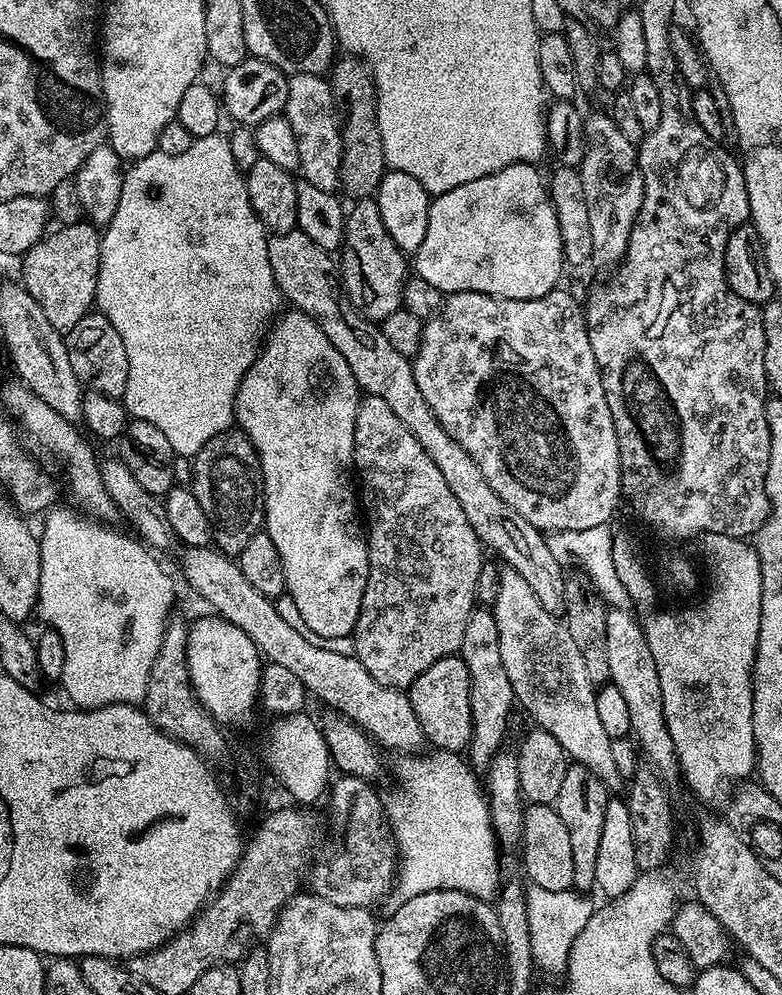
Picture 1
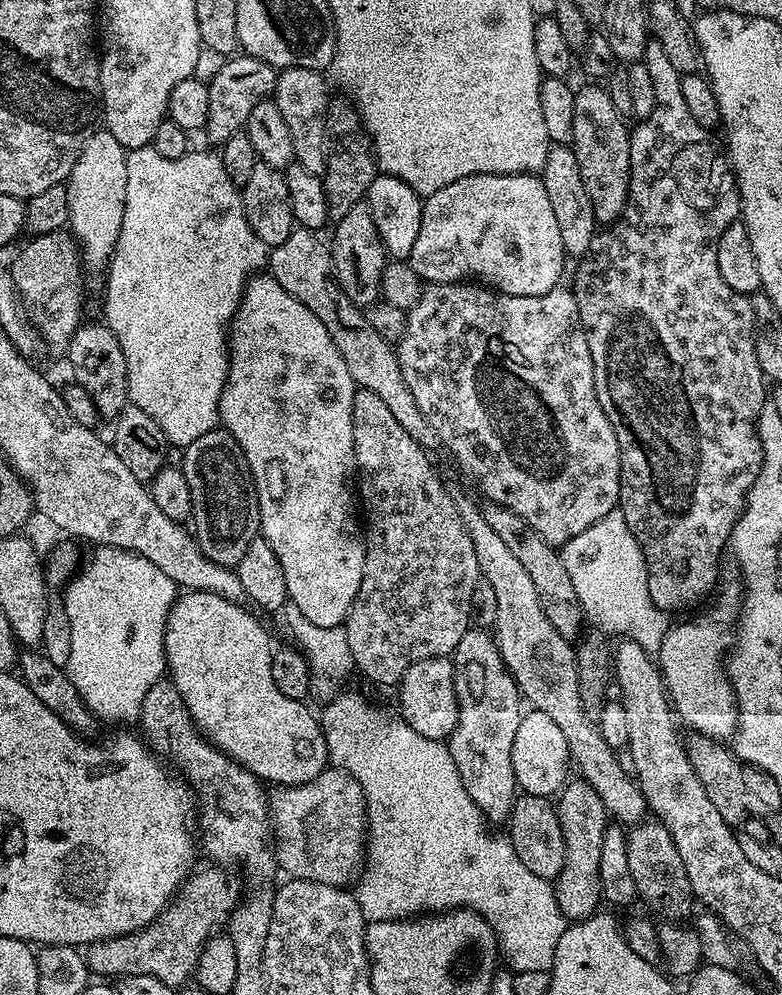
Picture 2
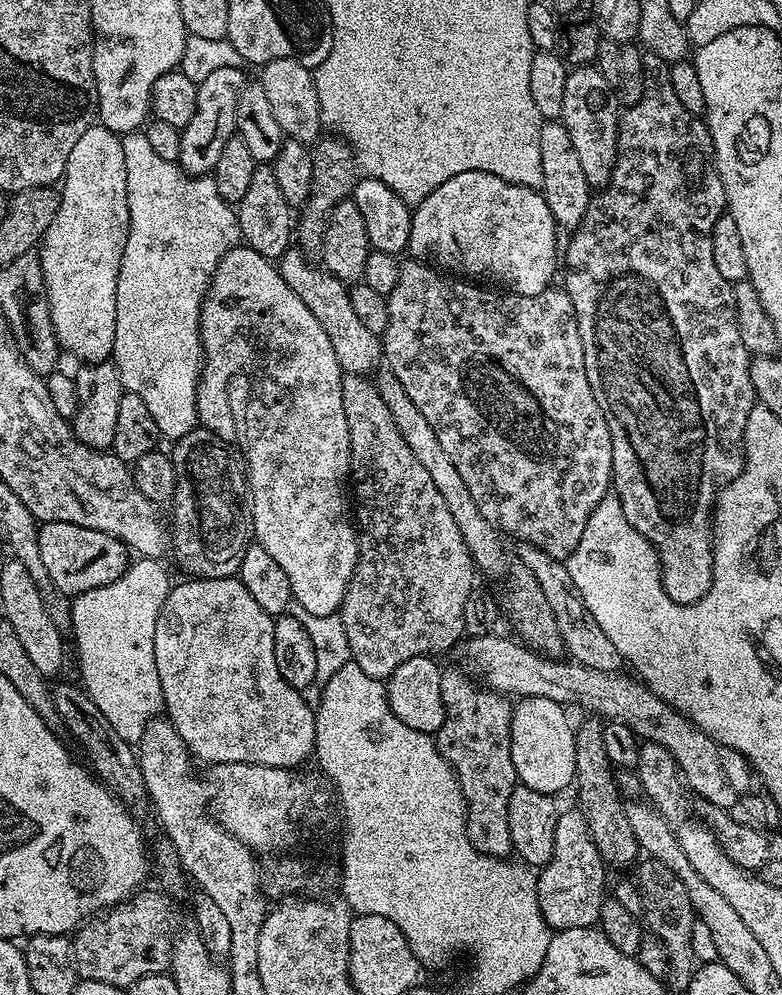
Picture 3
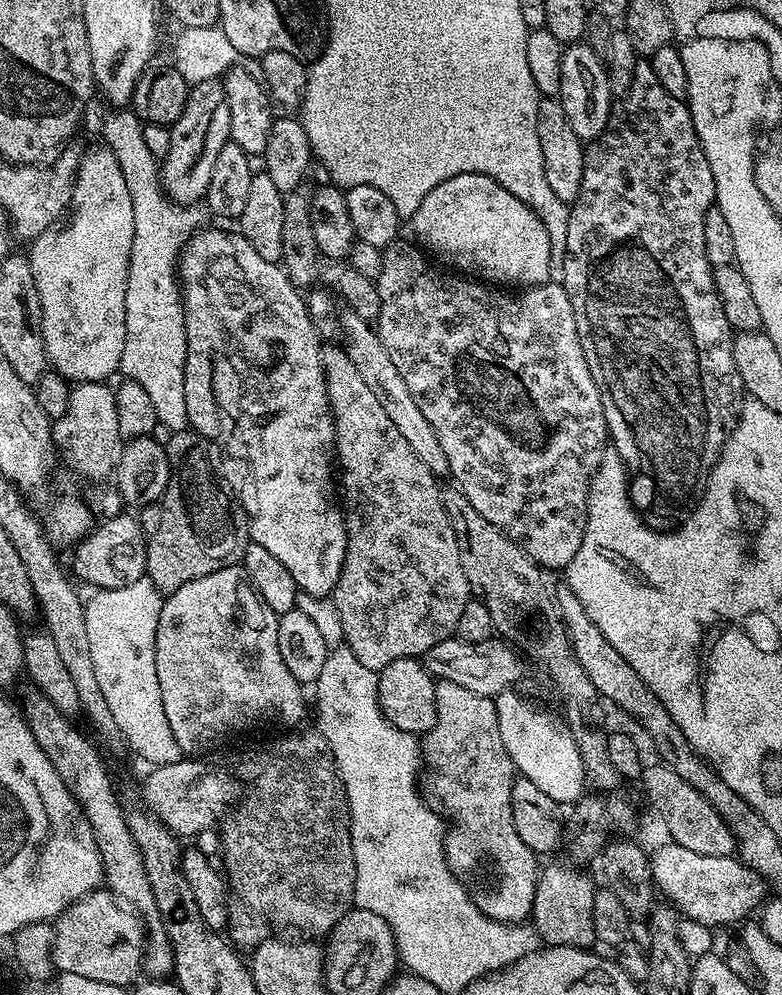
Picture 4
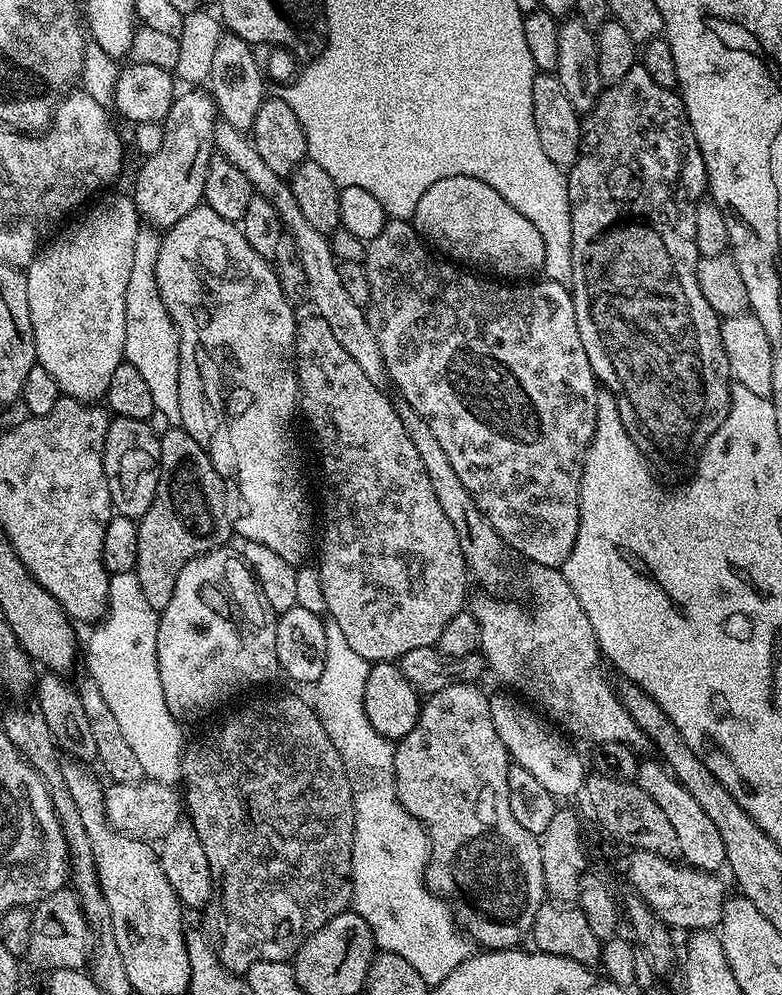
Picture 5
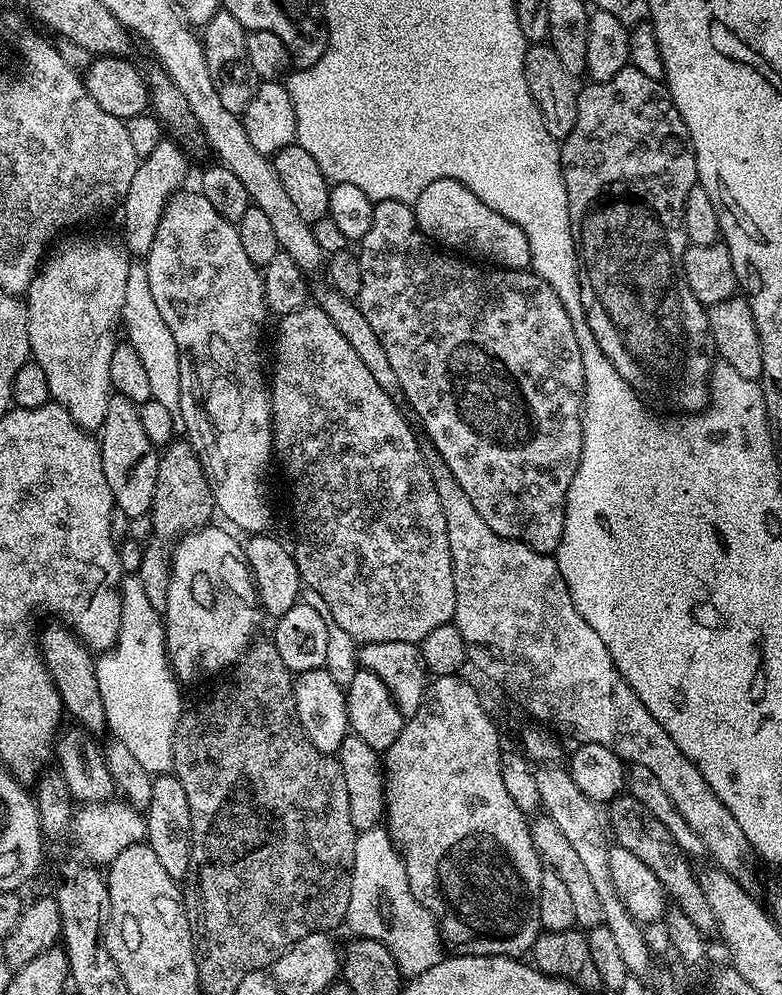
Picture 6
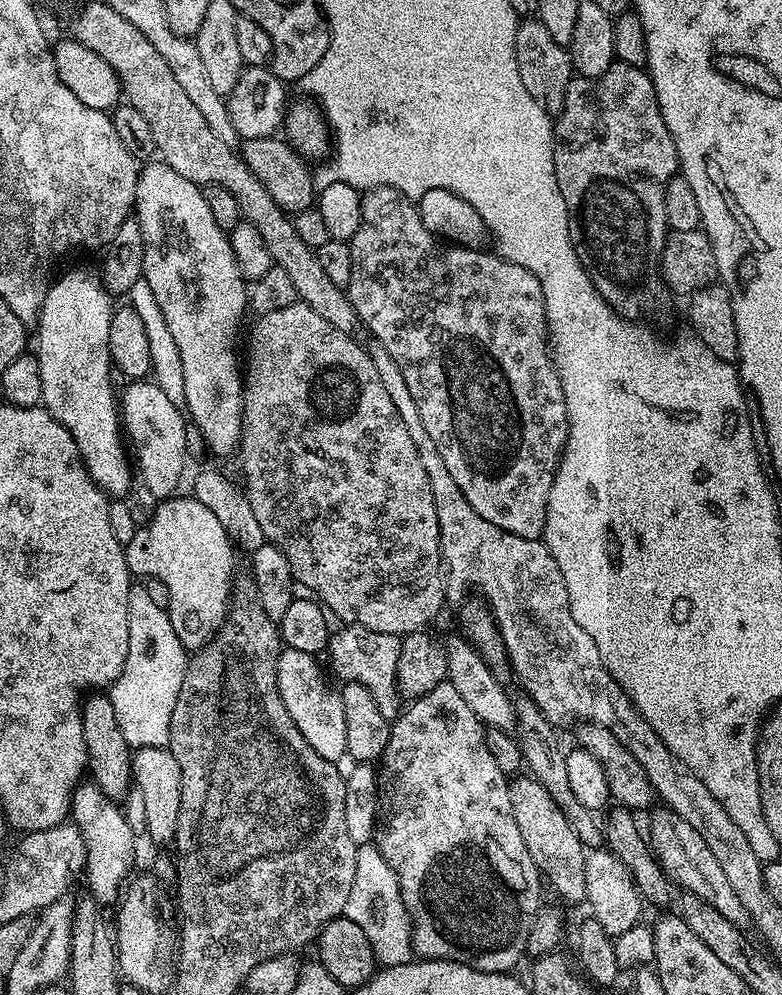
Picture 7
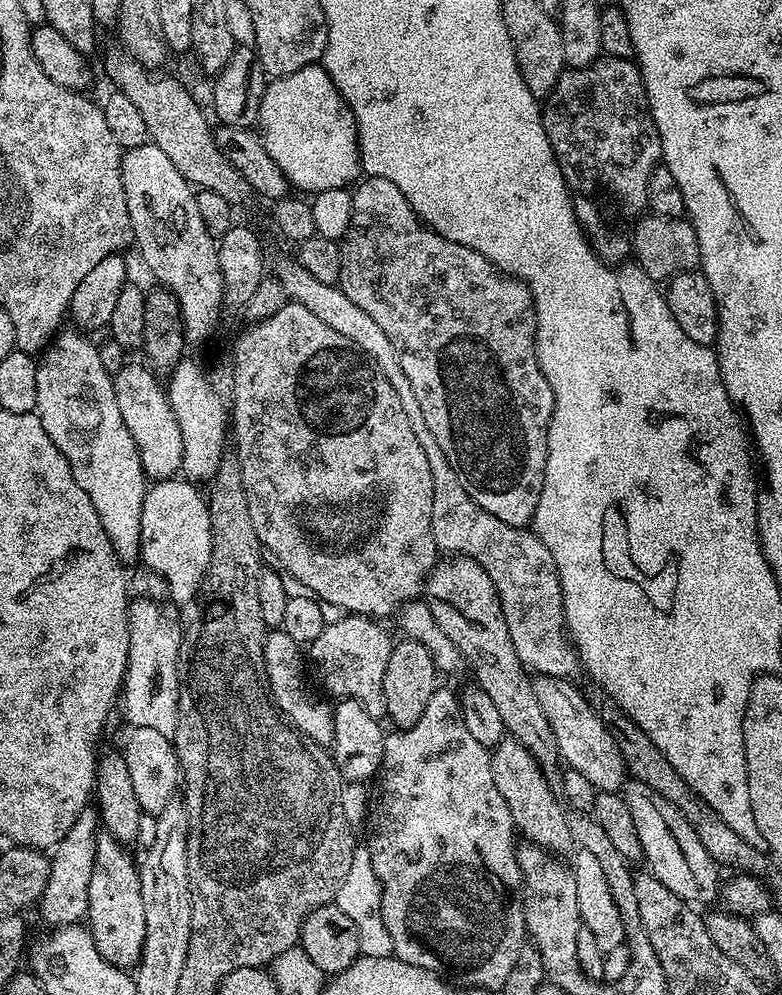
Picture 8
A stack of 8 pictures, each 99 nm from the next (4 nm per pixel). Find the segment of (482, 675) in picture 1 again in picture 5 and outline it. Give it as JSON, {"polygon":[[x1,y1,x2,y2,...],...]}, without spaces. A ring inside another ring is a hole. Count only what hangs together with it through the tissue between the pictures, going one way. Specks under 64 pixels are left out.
{"polygon":[[453,682,421,703,418,722,414,726,414,730,410,730,410,734,406,734,406,738,402,738,395,745,396,797,402,802,404,809,428,831,430,851,424,864,424,880,428,883,428,889,431,892,444,897,451,904,452,914,456,918,456,925,460,931,468,937,473,945,480,944,476,946,484,950,514,948,521,943,520,939,523,936,525,939,531,933,534,918,540,907,546,902,544,875,542,874,542,850,537,836,523,828,518,823,518,818,514,818,514,814,510,810,510,790,506,786,510,757,502,738,498,738,498,730,494,730,494,718,490,718,489,693,476,687,480,686,472,682]]}

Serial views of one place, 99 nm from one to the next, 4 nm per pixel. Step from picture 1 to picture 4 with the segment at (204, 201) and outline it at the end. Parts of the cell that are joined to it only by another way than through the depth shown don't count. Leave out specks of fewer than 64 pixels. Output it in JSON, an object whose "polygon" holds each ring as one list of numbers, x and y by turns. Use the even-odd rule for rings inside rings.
{"polygon":[[112,110,104,120,103,143,114,154,114,158,118,158,118,166,122,166,122,178,126,178,126,190,130,190,130,202,134,202,134,246,130,250,130,270,126,282,126,342,119,371,124,372,127,379,138,382,142,390,146,390,154,406,156,422,165,423,173,430,184,430,189,427,184,393,184,363,188,351,178,261,182,245,205,223,205,213,200,213,196,206,173,204,165,196,158,162,150,154,150,150,146,150,146,142,142,138,143,129,144,124,140,117,132,110]]}

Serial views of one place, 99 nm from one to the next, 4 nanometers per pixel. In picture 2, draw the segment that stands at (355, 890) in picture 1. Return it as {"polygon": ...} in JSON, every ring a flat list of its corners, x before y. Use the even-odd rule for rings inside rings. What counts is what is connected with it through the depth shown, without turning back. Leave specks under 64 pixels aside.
{"polygon":[[325,767,323,772,305,784,280,786,270,796,270,824,274,829,274,859,281,873,293,880,309,880,334,888,344,888,357,879,366,851,368,811,362,786,346,770]]}

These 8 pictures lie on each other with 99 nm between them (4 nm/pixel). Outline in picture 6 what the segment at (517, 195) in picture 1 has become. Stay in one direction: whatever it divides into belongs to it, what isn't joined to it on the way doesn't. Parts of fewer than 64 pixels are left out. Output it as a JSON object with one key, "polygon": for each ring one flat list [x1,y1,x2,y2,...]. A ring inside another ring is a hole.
{"polygon":[[442,178,438,182,430,182,430,186,426,186,422,194,418,194,414,211,416,225,429,241,453,253,463,254,477,261,485,260,488,263,485,265,495,266,500,270,524,270,532,263,530,242,526,234,522,234,522,230,514,226,510,218,502,218,498,210,490,210,490,206,486,206,482,198,478,198,458,180]]}

